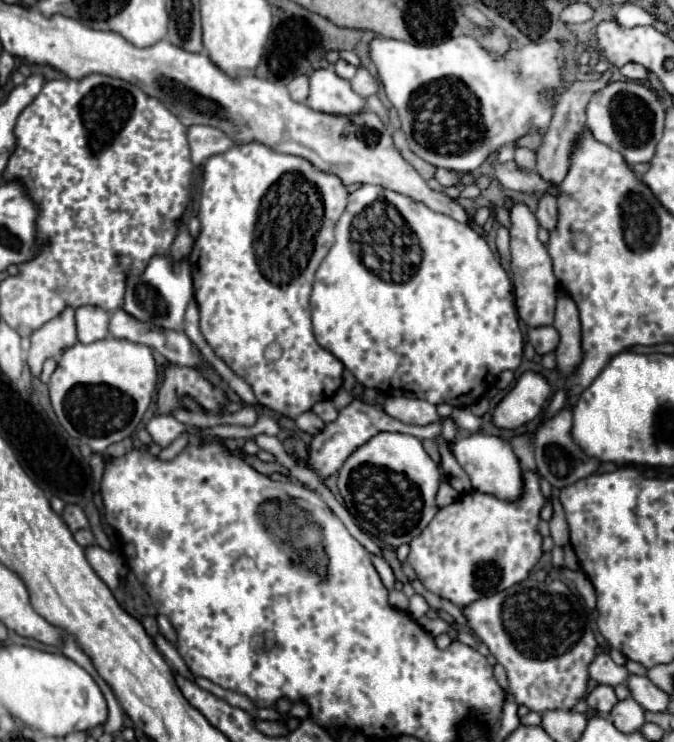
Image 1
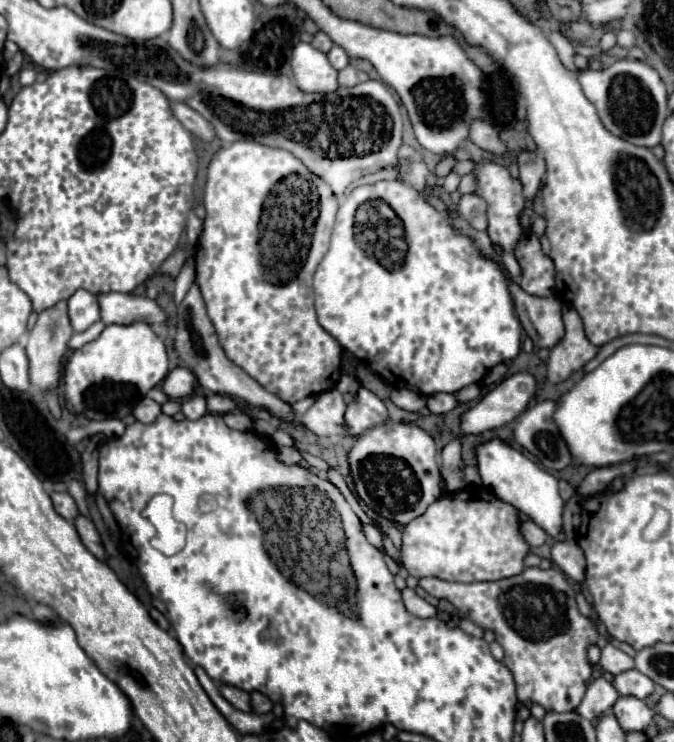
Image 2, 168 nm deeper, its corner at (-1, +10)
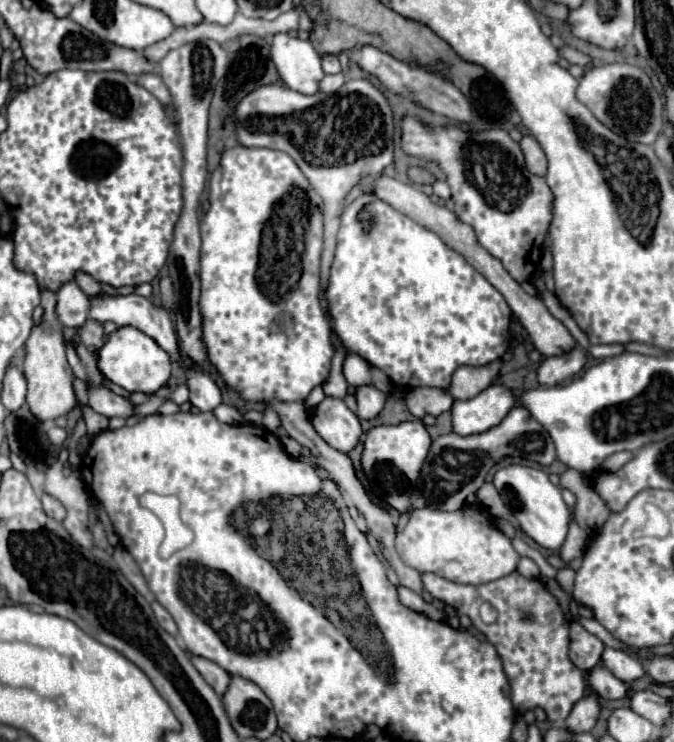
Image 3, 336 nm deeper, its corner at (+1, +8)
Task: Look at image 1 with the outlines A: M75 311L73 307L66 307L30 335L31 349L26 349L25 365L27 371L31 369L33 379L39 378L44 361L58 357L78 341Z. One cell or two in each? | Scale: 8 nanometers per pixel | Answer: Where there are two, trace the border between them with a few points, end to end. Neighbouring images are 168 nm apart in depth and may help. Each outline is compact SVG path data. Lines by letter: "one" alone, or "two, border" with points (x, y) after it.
A: one

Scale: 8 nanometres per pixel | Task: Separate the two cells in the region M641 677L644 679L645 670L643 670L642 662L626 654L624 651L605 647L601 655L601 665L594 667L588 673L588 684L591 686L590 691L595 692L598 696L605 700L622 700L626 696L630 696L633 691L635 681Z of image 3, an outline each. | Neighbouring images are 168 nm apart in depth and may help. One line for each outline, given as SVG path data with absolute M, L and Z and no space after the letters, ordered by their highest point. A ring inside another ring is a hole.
M605 647L601 655L601 665L606 667L618 677L621 681L627 681L631 685L636 684L635 681L638 677L644 679L645 670L643 670L642 662L626 654L624 651Z
M603 665L589 671L588 684L591 686L590 691L595 692L605 700L622 700L626 696L630 696L633 691L631 683L621 681L611 671L606 670Z

